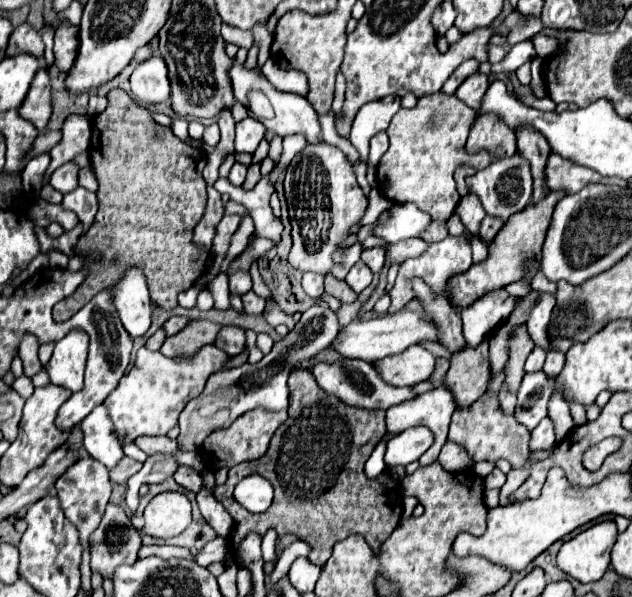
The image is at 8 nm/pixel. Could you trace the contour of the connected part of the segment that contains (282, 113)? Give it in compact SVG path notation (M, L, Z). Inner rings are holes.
M234 64L230 70L230 80L232 80L232 88L234 88L234 96L240 102L240 96L244 96L244 104L250 110L250 116L258 118L266 130L278 134L278 136L288 136L288 134L302 134L306 136L306 140L310 144L318 144L320 142L320 120L318 120L318 112L312 108L312 104L298 94L290 94L290 92L280 92L276 90L264 76L258 76L254 70L246 70L240 64Z

